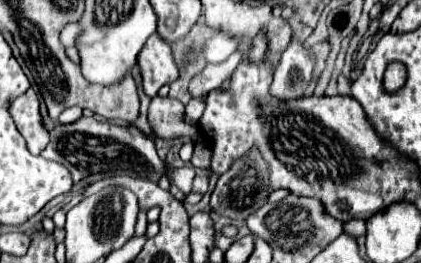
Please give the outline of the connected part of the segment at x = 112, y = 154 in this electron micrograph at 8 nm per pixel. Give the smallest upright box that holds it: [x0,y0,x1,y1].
[41,118,193,196]

